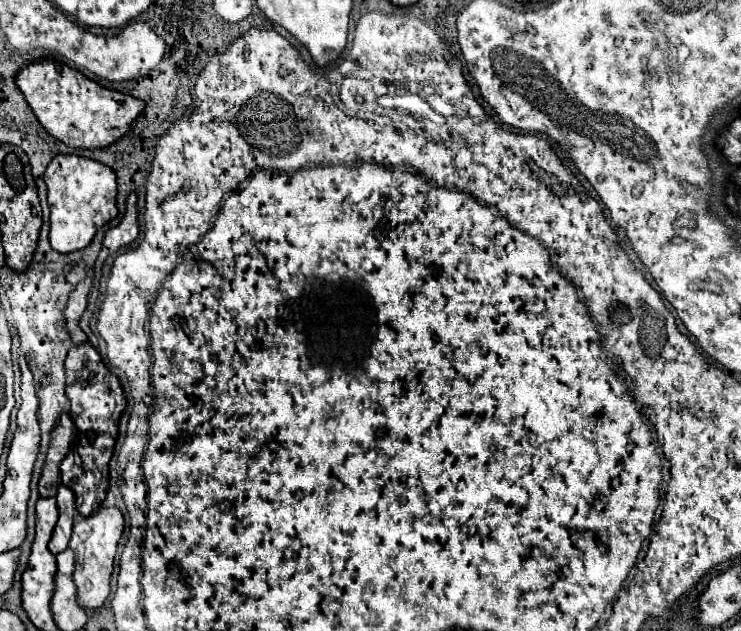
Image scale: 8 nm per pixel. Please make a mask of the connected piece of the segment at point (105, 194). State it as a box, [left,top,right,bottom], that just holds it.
[44,155,118,253]

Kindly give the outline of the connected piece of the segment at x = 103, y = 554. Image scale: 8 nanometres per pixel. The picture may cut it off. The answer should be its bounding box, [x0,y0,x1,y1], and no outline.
[70,507,124,609]

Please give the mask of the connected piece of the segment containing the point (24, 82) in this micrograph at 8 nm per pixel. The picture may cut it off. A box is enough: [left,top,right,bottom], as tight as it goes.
[16,59,144,149]

